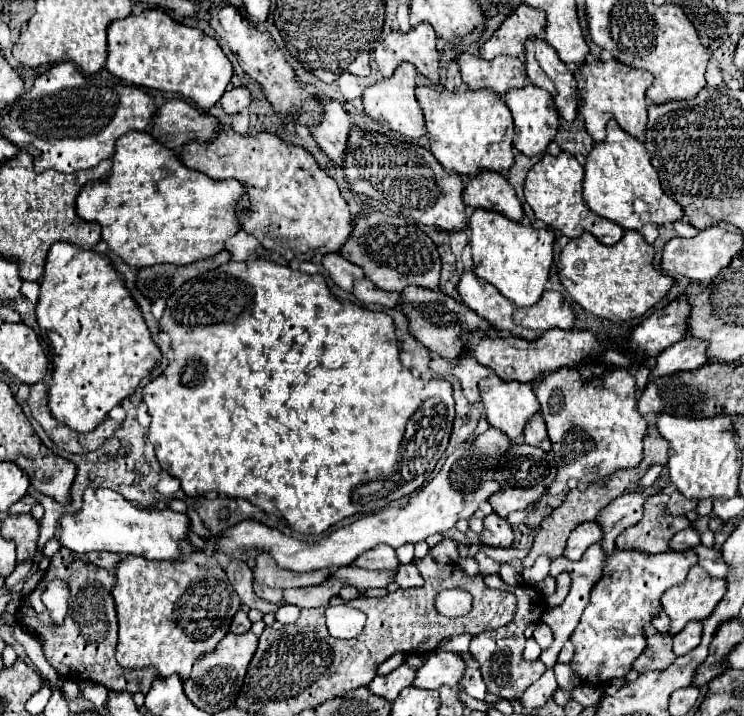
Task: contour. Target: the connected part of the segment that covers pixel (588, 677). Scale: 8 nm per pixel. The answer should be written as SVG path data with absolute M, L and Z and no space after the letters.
M692 548L686 552L662 554L614 550L606 558L602 578L594 584L590 602L572 634L576 650L570 666L580 676L582 684L606 686L610 680L624 678L632 670L634 660L646 648L644 624L652 622L652 618L662 610L662 592L674 584L684 582L688 570L694 564L698 564L698 556Z

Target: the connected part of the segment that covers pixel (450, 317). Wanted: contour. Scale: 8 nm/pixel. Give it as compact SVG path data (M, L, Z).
M408 286L400 294L400 302L396 308L402 310L402 314L408 318L410 334L420 344L424 344L430 352L434 352L446 360L456 360L462 352L466 352L464 344L460 340L460 334L466 334L472 330L484 330L484 332L494 334L494 330L488 326L486 320L482 320L478 314L474 314L468 306L442 294L440 290L426 290L426 288L418 288L418 286Z

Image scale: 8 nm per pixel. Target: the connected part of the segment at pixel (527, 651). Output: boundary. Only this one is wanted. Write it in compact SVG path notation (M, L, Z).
M533 637L527 639L523 651L523 658L526 661L534 661L539 659L541 652L542 649L540 648L540 646L537 644L536 640Z

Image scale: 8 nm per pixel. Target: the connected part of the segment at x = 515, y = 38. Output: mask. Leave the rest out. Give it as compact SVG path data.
M520 4L496 30L496 34L480 48L480 56L484 60L492 60L500 54L508 56L520 56L524 52L524 42L528 38L542 36L546 26L546 16L542 10L530 8L526 4Z

